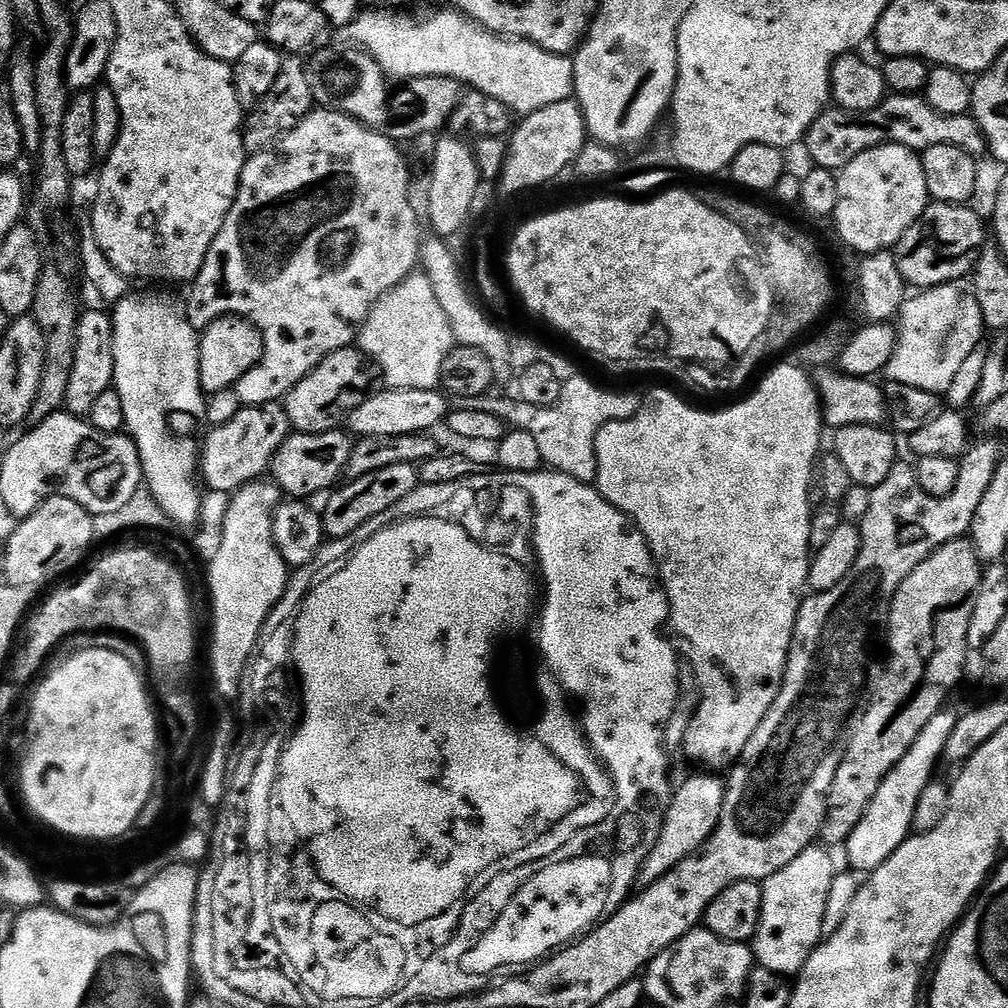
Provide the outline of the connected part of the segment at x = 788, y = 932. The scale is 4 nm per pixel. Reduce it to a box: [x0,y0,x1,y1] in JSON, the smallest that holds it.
[750,846,838,978]

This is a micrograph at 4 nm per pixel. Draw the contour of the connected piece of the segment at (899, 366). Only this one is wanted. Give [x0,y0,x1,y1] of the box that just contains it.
[886,279,986,394]

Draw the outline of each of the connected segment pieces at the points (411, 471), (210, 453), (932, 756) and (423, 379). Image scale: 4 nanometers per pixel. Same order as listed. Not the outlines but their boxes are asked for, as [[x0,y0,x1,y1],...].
[[322,464,418,540],[198,402,290,494],[842,707,957,874],[356,272,456,391]]

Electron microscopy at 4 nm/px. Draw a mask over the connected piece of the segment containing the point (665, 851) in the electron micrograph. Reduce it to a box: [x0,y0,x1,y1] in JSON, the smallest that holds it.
[638,775,726,886]

